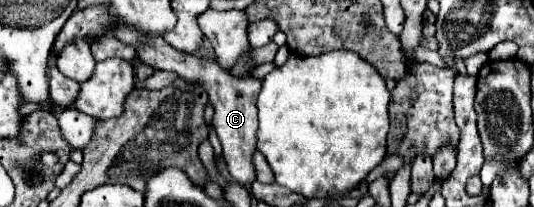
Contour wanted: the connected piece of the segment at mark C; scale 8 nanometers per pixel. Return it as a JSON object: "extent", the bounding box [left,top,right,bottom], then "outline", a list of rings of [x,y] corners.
{"extent":[109,17,261,185],"outline":[[[115,17],[109,33],[119,39],[125,45],[135,47],[137,57],[147,63],[149,67],[153,67],[155,71],[173,71],[189,81],[197,81],[205,87],[205,91],[209,93],[209,101],[215,107],[215,115],[213,115],[213,127],[217,131],[217,137],[223,145],[223,161],[227,163],[227,171],[229,175],[241,183],[241,185],[251,185],[255,181],[255,167],[251,161],[251,155],[255,151],[255,143],[257,143],[257,95],[261,89],[261,81],[253,79],[253,77],[231,77],[215,59],[203,59],[203,57],[195,57],[195,55],[187,55],[181,53],[177,49],[173,49],[169,43],[165,43],[161,37],[147,37],[141,31],[137,31],[133,25],[127,25],[121,17]]]}

